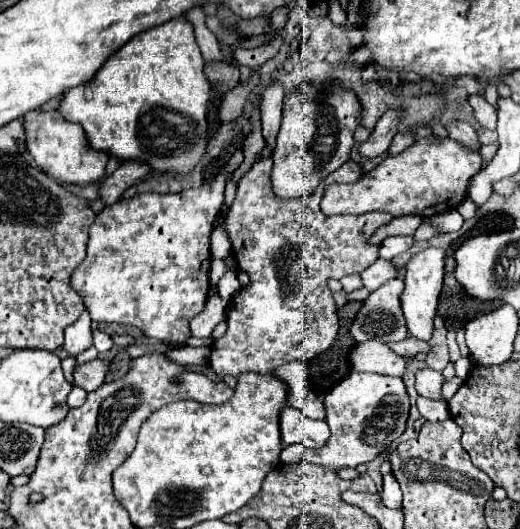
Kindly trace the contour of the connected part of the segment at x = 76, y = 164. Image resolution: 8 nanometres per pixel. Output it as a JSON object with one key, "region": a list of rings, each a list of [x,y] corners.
{"region":[[[32,110],[22,116],[24,132],[26,132],[26,148],[36,166],[40,166],[52,178],[64,184],[92,184],[106,176],[108,154],[104,150],[94,150],[86,142],[84,128],[80,124],[68,122],[60,110]]]}

